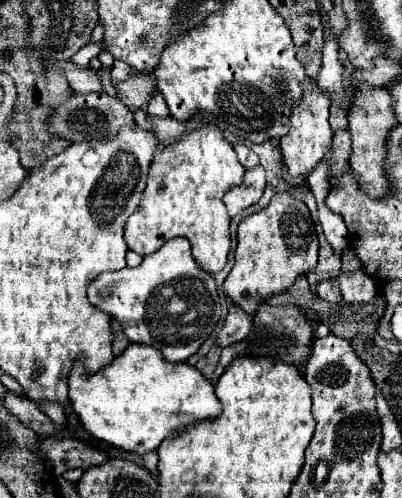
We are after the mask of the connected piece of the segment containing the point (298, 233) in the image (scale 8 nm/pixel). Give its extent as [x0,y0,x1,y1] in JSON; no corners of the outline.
[223,192,319,314]

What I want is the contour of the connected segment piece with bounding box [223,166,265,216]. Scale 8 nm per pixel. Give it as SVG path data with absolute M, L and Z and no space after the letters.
M261 166L247 170L243 184L237 186L235 190L231 188L223 198L229 216L237 216L241 210L253 206L263 196L263 190L265 190L265 170Z

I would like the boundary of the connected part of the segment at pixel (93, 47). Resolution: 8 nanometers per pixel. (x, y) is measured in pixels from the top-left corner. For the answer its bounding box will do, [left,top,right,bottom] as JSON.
[71,44,101,68]

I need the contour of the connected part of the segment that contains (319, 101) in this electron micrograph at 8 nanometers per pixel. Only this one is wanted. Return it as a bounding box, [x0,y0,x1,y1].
[279,78,333,178]

